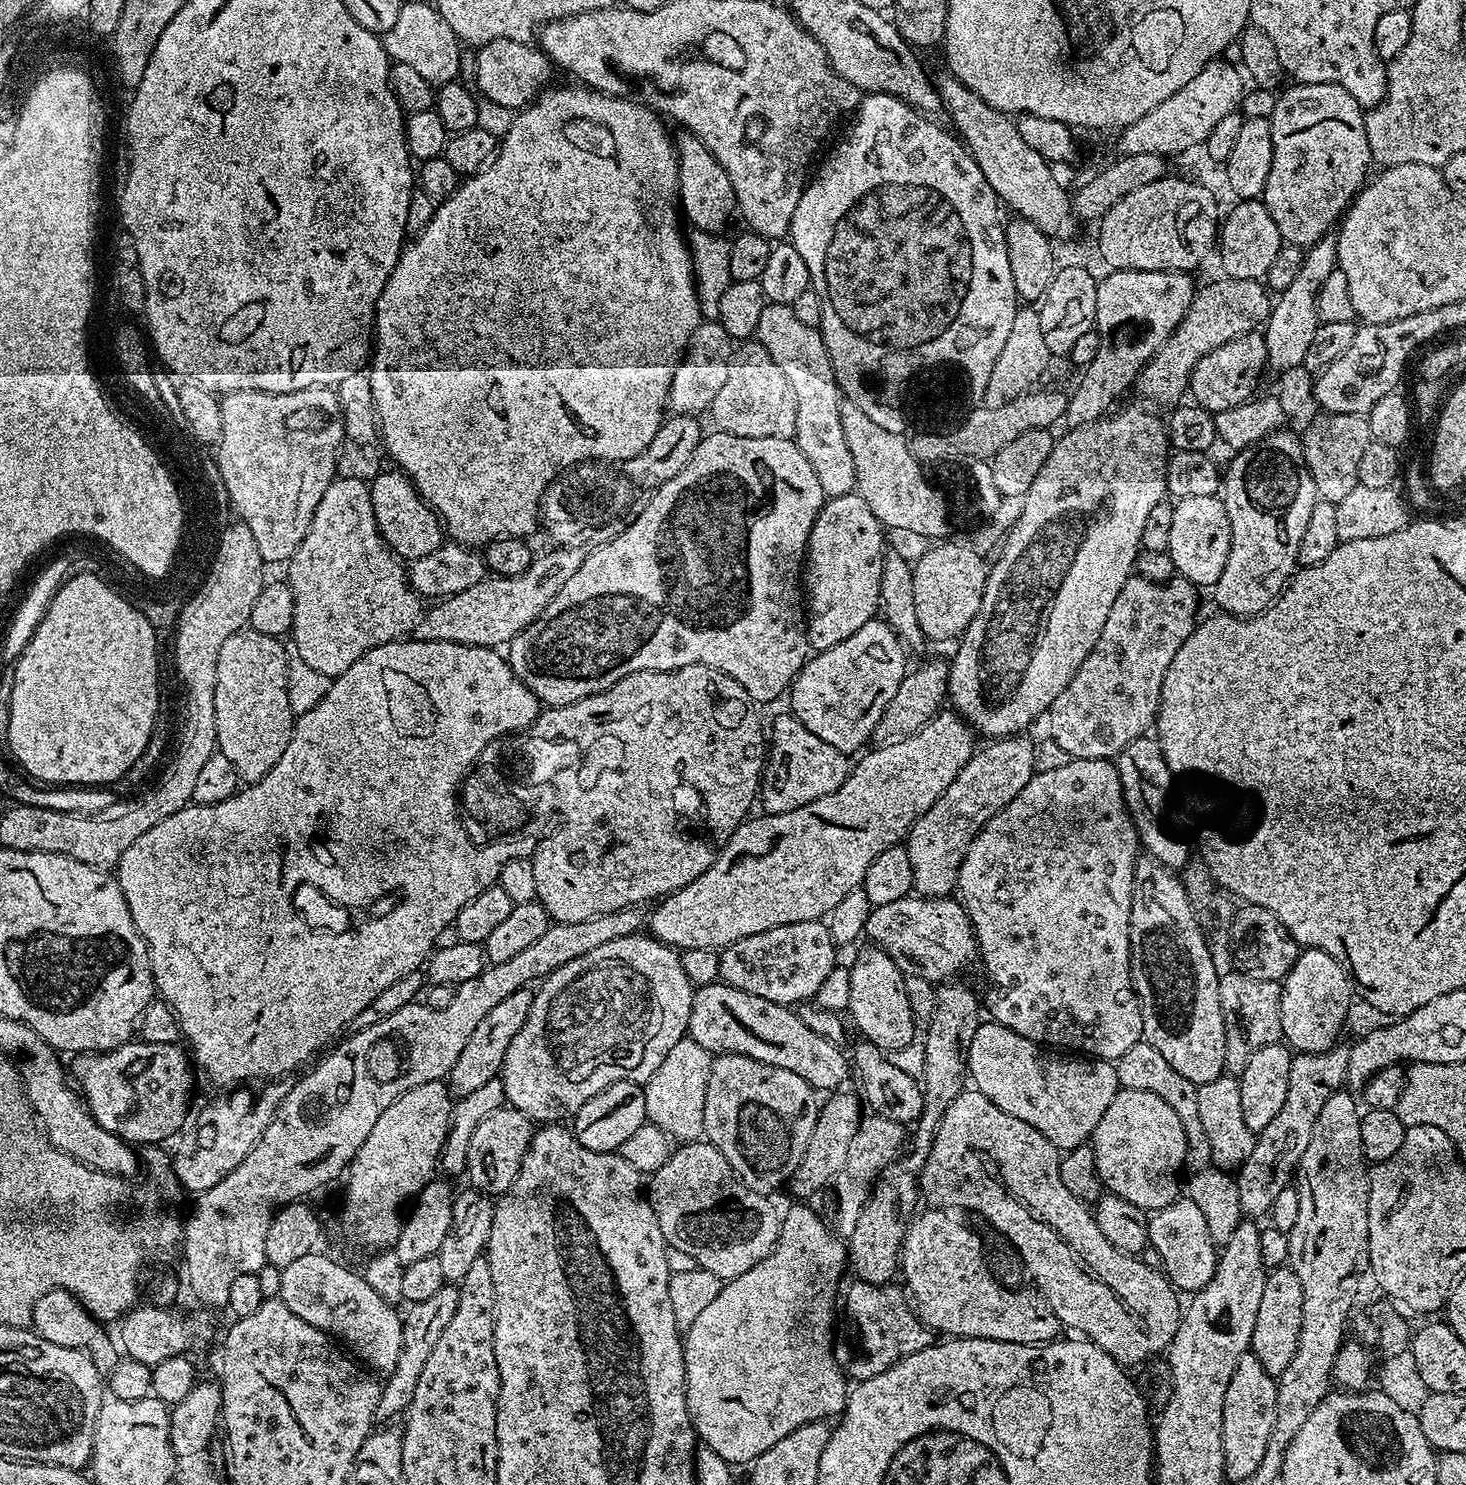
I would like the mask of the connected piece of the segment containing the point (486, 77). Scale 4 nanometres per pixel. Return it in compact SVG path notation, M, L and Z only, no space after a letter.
M492 40L479 45L476 52L476 88L483 99L494 102L509 110L519 110L525 104L531 104L542 89L549 83L554 73L553 65L539 47L528 42L513 40Z

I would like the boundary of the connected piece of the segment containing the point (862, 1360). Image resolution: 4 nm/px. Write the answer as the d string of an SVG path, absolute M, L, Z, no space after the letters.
M853 1279L851 1283L842 1292L842 1312L844 1308L844 1320L848 1323L849 1334L852 1335L846 1372L853 1381L874 1378L874 1374L890 1370L890 1366L894 1366L902 1358L918 1354L918 1350L929 1348L933 1344L932 1329L917 1318L916 1309L903 1287L895 1283L867 1284L865 1280L857 1279Z

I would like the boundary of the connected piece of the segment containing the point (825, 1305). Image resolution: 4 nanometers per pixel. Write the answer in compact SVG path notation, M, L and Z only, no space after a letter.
M792 1208L785 1216L783 1213L780 1220L780 1236L777 1238L776 1247L773 1248L771 1254L762 1258L762 1262L758 1262L758 1266L746 1270L746 1274L727 1281L718 1296L714 1298L714 1302L711 1302L710 1306L700 1313L698 1318L695 1318L693 1325L683 1333L686 1410L690 1414L692 1428L696 1431L699 1443L703 1447L709 1448L719 1457L724 1458L731 1466L751 1465L752 1461L762 1454L766 1454L766 1450L770 1450L770 1446L774 1446L774 1442L786 1438L786 1434L794 1434L794 1430L798 1430L798 1426L806 1426L815 1420L827 1421L828 1416L836 1418L844 1411L848 1401L850 1384L846 1379L846 1372L841 1361L839 1364L835 1354L832 1353L832 1311L835 1308L837 1311L838 1308L838 1289L841 1287L840 1275L843 1274L844 1268L846 1272L846 1248L833 1235L830 1228L829 1232L827 1226L816 1217L816 1212L812 1208Z

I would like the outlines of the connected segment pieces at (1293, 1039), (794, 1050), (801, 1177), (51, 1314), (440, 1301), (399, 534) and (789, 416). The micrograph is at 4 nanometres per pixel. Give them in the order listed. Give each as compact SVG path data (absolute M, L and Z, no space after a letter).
M1304 948L1282 981L1282 1034L1297 1053L1324 1052L1341 1039L1340 1031L1352 1008L1354 985L1350 973L1330 954L1317 948Z
M723 982L707 984L695 989L692 993L692 1005L690 1006L690 1022L687 1035L698 1046L702 1046L707 1052L719 1054L742 1054L746 1058L754 1058L758 1062L766 1062L770 1066L782 1066L782 1070L790 1070L798 1074L798 1078L806 1078L806 1082L814 1090L830 1088L836 1090L847 1076L850 1076L850 1060L847 1055L840 1053L841 1049L831 1044L821 1034L816 1034L806 1026L791 1007L766 1002L766 998L758 998L754 994L746 994L746 990L738 990L734 986Z
M838 1090L829 1095L832 1097L825 1104L823 1101L817 1111L814 1131L806 1144L802 1162L799 1163L795 1176L788 1183L788 1190L798 1198L806 1198L812 1195L814 1190L824 1187L827 1183L829 1185L846 1164L849 1147L862 1119L862 1104L854 1092L852 1094L844 1091Z
M55 1288L42 1294L42 1298L38 1298L32 1311L31 1327L39 1336L46 1338L46 1342L54 1342L54 1346L84 1350L94 1362L102 1378L106 1378L122 1358L113 1333L111 1336L104 1329L107 1327L80 1303L80 1299L64 1288Z
M448 1282L438 1294L425 1298L422 1302L411 1305L403 1313L402 1350L398 1350L398 1362L392 1372L387 1373L380 1389L376 1419L380 1422L392 1422L396 1415L407 1413L410 1402L414 1398L414 1390L418 1386L418 1374L422 1374L422 1366L426 1366L426 1358L430 1358L438 1338L442 1338L442 1330L454 1318L454 1310L458 1310L458 1287Z
M381 470L368 484L380 536L401 561L426 558L426 554L434 554L445 543L446 529L431 506L416 493L411 480L399 470L391 471Z
M744 342L732 353L730 371L726 373L726 383L718 390L710 409L710 417L717 429L742 438L786 438L793 439L798 426L798 402L794 402L794 389L786 374L782 374L778 362L758 342Z

